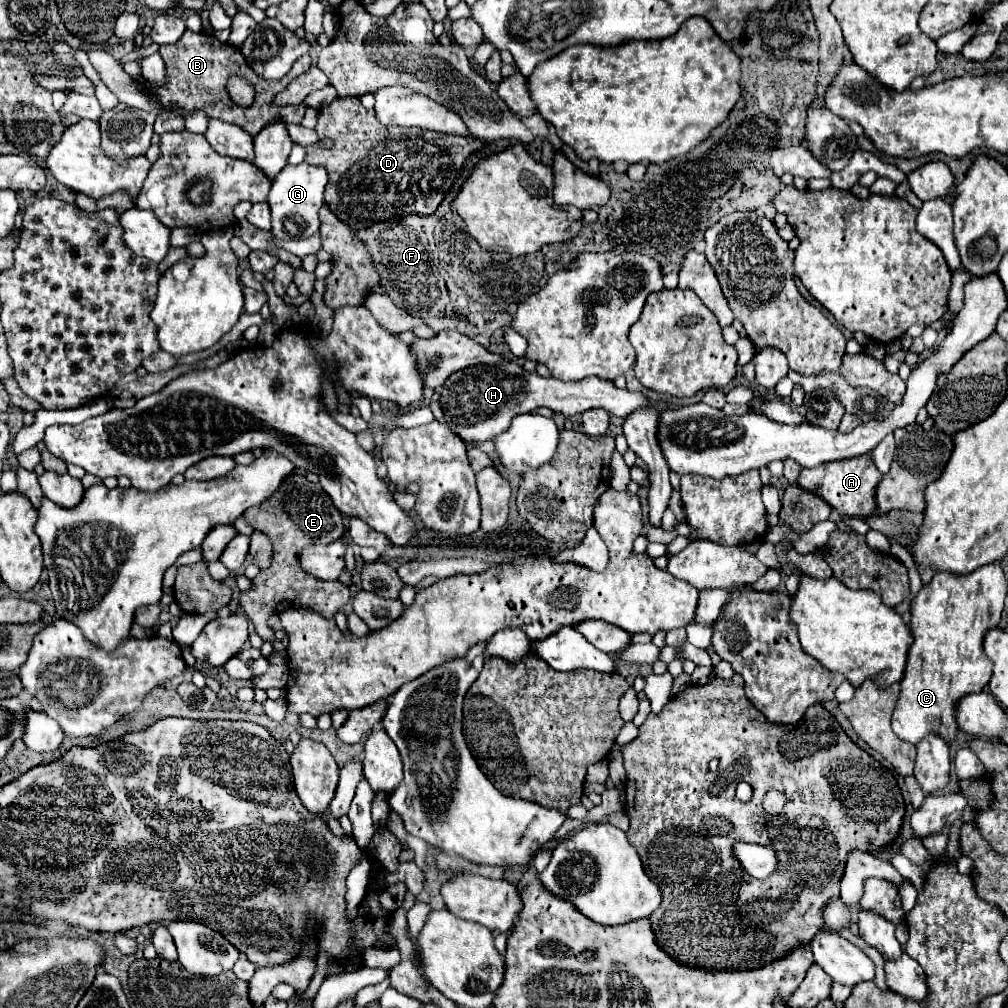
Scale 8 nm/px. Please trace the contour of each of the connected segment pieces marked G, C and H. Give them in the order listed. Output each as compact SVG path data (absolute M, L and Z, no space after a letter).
M306 162L298 166L284 166L284 170L274 178L268 194L268 206L272 212L272 234L282 240L300 240L314 236L320 228L318 210L324 204L324 186L326 170L322 166L312 166Z
M996 562L968 576L934 574L932 582L912 600L910 628L914 644L910 646L900 698L892 714L892 730L900 740L916 746L928 734L938 734L948 744L956 738L958 700L972 692L982 692L990 682L992 662L988 662L982 642L986 632L998 626L1004 598L1006 578Z
M504 362L492 366L478 364L450 374L442 386L440 406L444 410L448 426L452 426L452 430L460 438L482 442L492 440L496 434L508 430L514 416L530 414L540 406L546 406L552 412L560 412L564 416L582 414L590 408L604 408L618 418L626 418L636 408L656 404L648 402L640 392L620 390L612 382L604 382L602 378L584 378L580 382L566 384L556 378L542 378L536 372L528 372L518 362Z

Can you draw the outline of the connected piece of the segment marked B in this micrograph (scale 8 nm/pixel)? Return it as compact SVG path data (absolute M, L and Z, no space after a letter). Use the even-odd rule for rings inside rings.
M186 30L182 34L180 42L172 45L162 45L158 52L162 56L164 64L166 64L166 84L142 84L142 86L152 96L156 96L164 106L170 106L174 112L178 112L182 116L188 116L196 110L204 110L208 114L208 118L218 118L222 122L238 124L250 136L256 136L264 126L268 126L276 120L286 122L286 124L300 124L300 120L304 116L304 110L306 110L304 102L302 104L292 104L292 106L278 106L274 102L274 96L280 90L284 90L296 76L310 70L312 58L308 54L304 58L300 58L300 62L296 62L296 66L292 66L292 70L282 80L274 82L274 80L260 78L248 66L246 58L242 56L242 52L238 48L222 44L210 34L202 34L202 32L196 34L196 32ZM230 74L244 74L256 86L256 102L254 102L252 108L240 108L234 102L230 102L230 98L224 90L224 82L228 80Z

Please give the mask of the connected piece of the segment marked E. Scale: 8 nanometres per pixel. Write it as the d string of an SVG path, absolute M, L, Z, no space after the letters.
M294 474L292 478L284 480L284 486L280 486L280 494L272 494L268 502L254 506L244 516L254 526L254 530L268 534L274 544L274 558L270 568L260 570L260 574L252 580L252 590L242 592L240 606L254 624L258 636L272 642L274 650L280 652L284 650L284 644L276 640L274 630L266 626L266 620L272 614L280 614L288 608L312 608L324 618L332 618L334 612L342 610L342 606L350 600L350 590L346 586L308 578L308 574L304 574L304 570L300 570L300 564L296 562L296 552L304 546L330 544L344 534L342 514L336 510L320 484L308 482L308 478L302 474Z

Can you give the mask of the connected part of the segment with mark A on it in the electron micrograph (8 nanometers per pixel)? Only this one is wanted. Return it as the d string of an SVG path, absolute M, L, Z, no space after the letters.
M868 454L864 458L850 458L848 462L826 462L824 466L816 468L804 468L796 480L796 484L802 490L808 490L822 500L826 500L832 510L836 510L840 516L852 516L852 518L868 518L876 512L874 504L874 490L880 482L882 474L872 466L872 460Z

